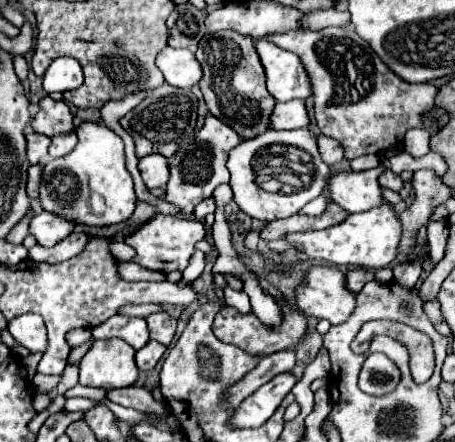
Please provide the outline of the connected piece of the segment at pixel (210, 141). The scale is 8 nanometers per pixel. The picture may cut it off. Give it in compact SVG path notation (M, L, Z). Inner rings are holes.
M208 113L204 119L204 127L198 131L198 135L192 137L186 145L182 145L182 149L178 149L178 153L170 159L170 179L166 185L166 191L168 191L166 201L178 205L184 211L182 217L192 217L194 207L202 199L212 197L212 191L220 183L228 183L228 177L230 177L226 167L228 153L240 143L242 143L242 137L238 137L238 133L230 129L230 125L226 125L224 121Z

